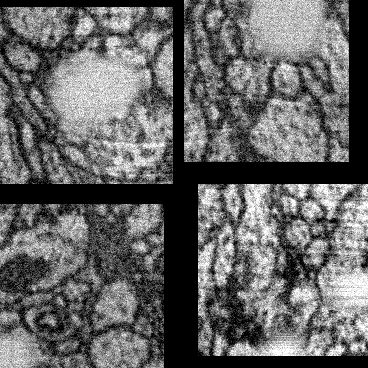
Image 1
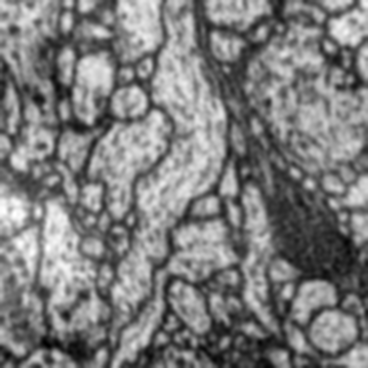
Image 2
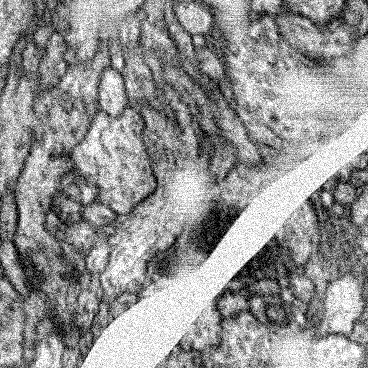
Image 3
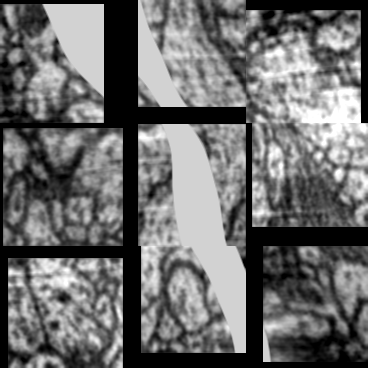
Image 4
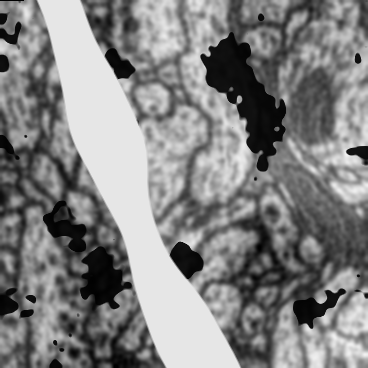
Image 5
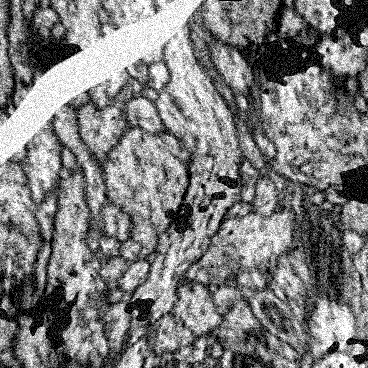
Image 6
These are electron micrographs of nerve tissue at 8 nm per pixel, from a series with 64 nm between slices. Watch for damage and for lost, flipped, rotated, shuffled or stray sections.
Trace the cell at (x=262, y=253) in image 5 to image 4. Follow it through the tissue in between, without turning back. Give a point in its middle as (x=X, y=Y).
(x=274, y=266)

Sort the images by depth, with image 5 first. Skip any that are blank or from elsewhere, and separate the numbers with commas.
5, 2, 4, 6, 1, 3

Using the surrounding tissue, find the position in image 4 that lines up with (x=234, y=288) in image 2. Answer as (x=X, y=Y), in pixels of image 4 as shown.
(x=271, y=276)

